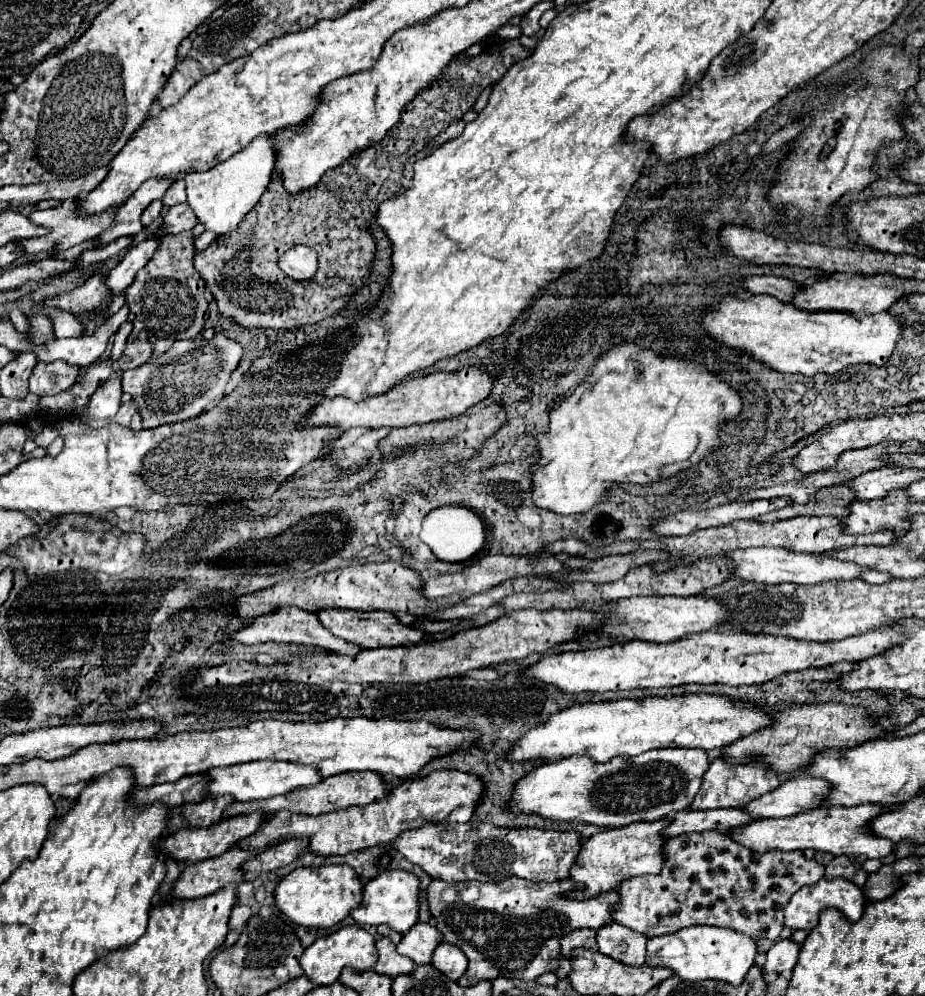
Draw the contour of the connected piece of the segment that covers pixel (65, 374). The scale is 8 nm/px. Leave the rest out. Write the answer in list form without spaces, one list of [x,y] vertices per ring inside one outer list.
[[[64,361],[38,363],[32,371],[28,391],[38,397],[58,395],[78,381],[78,371],[80,371],[80,367],[68,365]]]

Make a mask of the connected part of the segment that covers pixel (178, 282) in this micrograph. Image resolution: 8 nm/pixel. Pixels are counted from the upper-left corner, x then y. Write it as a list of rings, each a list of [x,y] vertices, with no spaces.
[[[192,231],[190,233],[178,233],[178,235],[162,235],[162,237],[158,237],[158,241],[160,241],[160,245],[158,245],[156,253],[152,255],[152,259],[136,275],[134,283],[126,289],[126,305],[130,307],[130,313],[134,315],[134,319],[132,319],[134,329],[128,337],[128,343],[130,341],[150,341],[150,345],[152,345],[152,357],[150,359],[164,355],[172,347],[172,343],[178,339],[188,339],[188,341],[196,339],[198,333],[204,329],[204,323],[208,319],[206,285],[192,265],[192,259],[194,259],[194,235],[192,235]]]

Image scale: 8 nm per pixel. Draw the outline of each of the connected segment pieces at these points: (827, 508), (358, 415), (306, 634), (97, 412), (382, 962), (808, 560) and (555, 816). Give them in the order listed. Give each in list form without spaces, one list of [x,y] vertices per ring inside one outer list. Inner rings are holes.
[[[822,487],[818,489],[808,503],[804,505],[788,505],[784,509],[772,511],[762,515],[762,521],[780,521],[780,519],[790,519],[790,517],[798,517],[798,515],[832,515],[832,517],[844,517],[846,515],[846,507],[852,503],[852,495],[846,487]]]
[[[468,367],[456,373],[432,373],[426,377],[414,377],[408,381],[402,381],[400,385],[394,385],[390,391],[368,397],[362,401],[352,401],[346,397],[324,397],[322,403],[318,403],[306,417],[304,427],[408,427],[414,423],[430,423],[438,419],[448,419],[450,415],[460,415],[468,407],[480,403],[490,393],[490,379],[494,373],[486,373],[478,367]]]
[[[282,607],[282,609],[274,609],[270,613],[262,613],[254,621],[246,623],[242,629],[234,631],[232,635],[236,641],[246,643],[246,645],[278,641],[278,643],[298,643],[298,645],[308,645],[308,647],[322,647],[322,649],[336,651],[342,655],[356,655],[360,651],[356,645],[338,641],[338,637],[330,637],[330,633],[326,633],[326,629],[322,629],[322,625],[318,625],[318,621],[314,621],[314,613],[302,611],[298,607]]]
[[[114,373],[114,377],[110,377],[90,397],[90,403],[88,403],[88,417],[90,419],[112,419],[118,413],[120,397],[122,397],[120,377],[122,377],[122,373]]]
[[[380,937],[376,941],[376,949],[378,949],[378,961],[376,961],[374,971],[390,975],[390,977],[408,975],[408,973],[414,971],[414,961],[398,955],[394,943],[388,937]]]
[[[760,547],[760,549],[736,549],[726,555],[732,561],[734,577],[754,583],[800,583],[800,585],[814,585],[822,581],[834,581],[834,579],[858,579],[860,573],[866,567],[838,561],[832,557],[822,555],[810,555],[810,553],[794,553],[788,549],[772,549],[772,547]]]
[[[654,749],[650,753],[640,753],[638,757],[614,757],[614,761],[606,761],[602,765],[594,761],[586,761],[586,757],[568,757],[566,761],[546,761],[540,767],[532,769],[528,775],[518,779],[512,785],[510,801],[506,803],[506,811],[512,815],[518,813],[534,813],[542,819],[552,821],[582,821],[596,827],[624,827],[636,821],[656,821],[672,811],[682,811],[690,805],[694,795],[702,785],[702,775],[708,769],[708,757],[702,749]]]

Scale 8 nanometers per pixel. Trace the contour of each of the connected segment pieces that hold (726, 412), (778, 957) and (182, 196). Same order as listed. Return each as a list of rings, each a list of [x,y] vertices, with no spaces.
[[[620,345],[610,349],[606,355],[602,355],[598,359],[598,363],[592,367],[590,375],[586,377],[586,381],[582,385],[576,387],[576,391],[558,407],[552,411],[550,415],[550,431],[542,437],[538,437],[540,443],[540,461],[534,465],[534,503],[542,509],[550,509],[558,515],[570,515],[570,513],[586,513],[590,511],[598,501],[604,501],[606,497],[606,481],[608,483],[654,483],[658,479],[670,477],[672,471],[678,471],[678,465],[688,463],[690,455],[696,451],[700,453],[700,459],[710,453],[712,449],[716,449],[720,445],[718,441],[718,423],[724,419],[734,419],[740,413],[740,397],[734,389],[730,389],[726,383],[722,383],[720,379],[716,379],[714,375],[710,375],[706,369],[702,369],[700,365],[692,365],[692,363],[684,363],[684,361],[674,361],[674,359],[662,359],[658,357],[654,351],[648,349],[640,349],[638,345]]]
[[[790,939],[774,943],[772,949],[766,953],[766,963],[764,963],[762,971],[764,973],[778,973],[778,975],[784,971],[792,971],[798,961],[798,951],[800,951],[800,945],[796,945]]]
[[[178,179],[170,185],[168,193],[162,197],[162,203],[164,207],[172,207],[176,203],[184,203],[186,201],[186,185],[184,185],[184,179]]]

